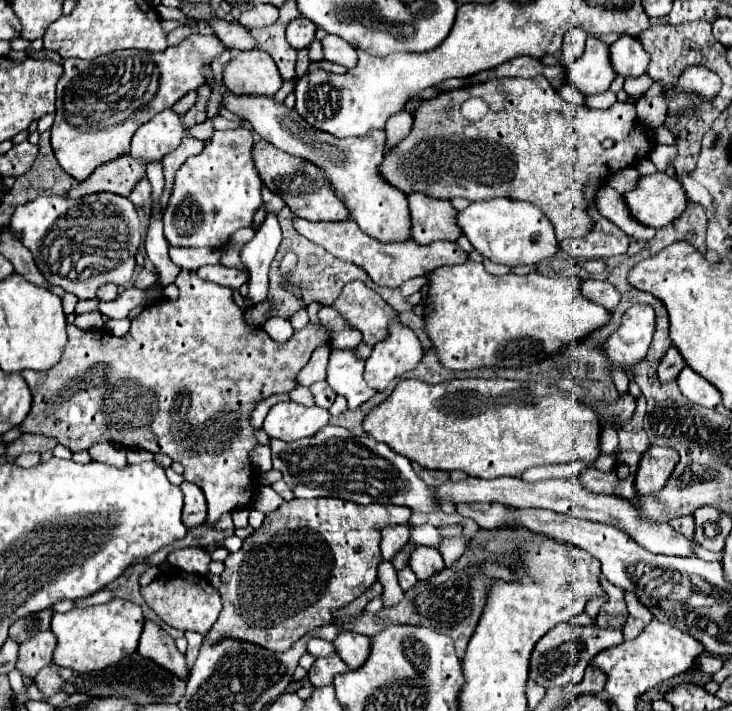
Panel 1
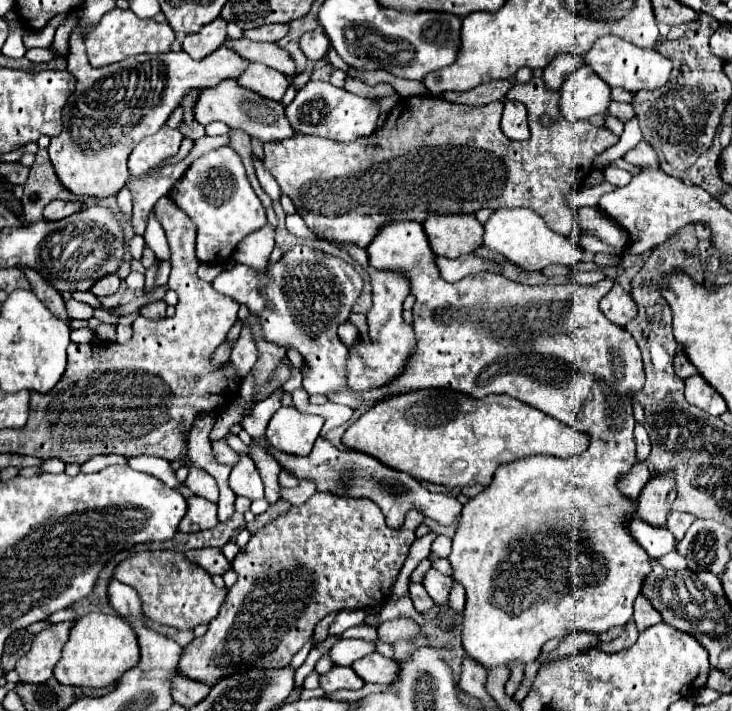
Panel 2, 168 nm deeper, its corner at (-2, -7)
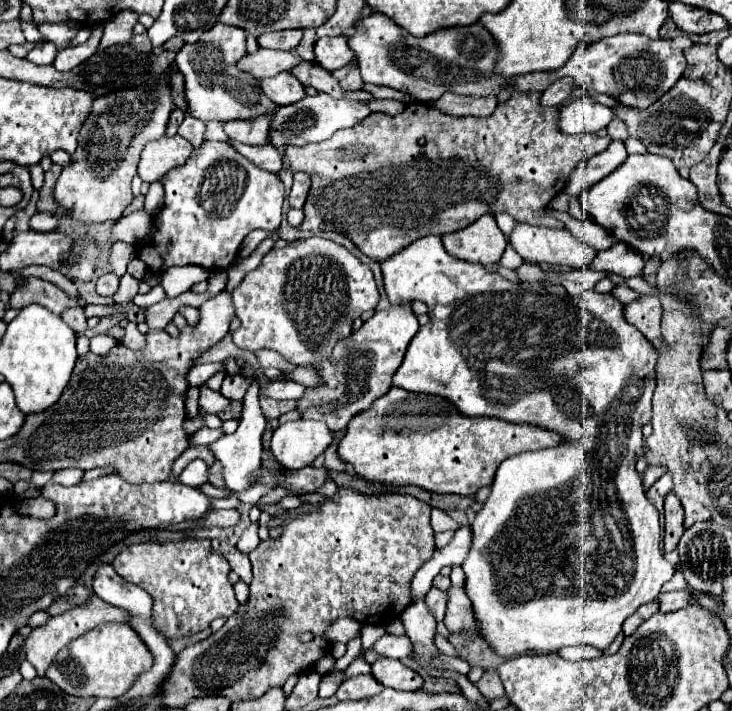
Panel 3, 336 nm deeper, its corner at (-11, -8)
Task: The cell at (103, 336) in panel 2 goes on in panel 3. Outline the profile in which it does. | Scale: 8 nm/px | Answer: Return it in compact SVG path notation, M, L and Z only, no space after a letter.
M94 336L90 340L90 350L94 354L106 354L114 344L116 344L116 340L110 338L110 336Z

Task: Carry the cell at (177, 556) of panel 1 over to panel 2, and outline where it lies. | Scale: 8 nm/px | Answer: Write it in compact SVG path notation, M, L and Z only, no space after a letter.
M217 547L187 551L185 557L191 563L197 563L199 567L203 567L209 575L223 575L227 569L231 569L231 563L225 559L221 549L217 549Z

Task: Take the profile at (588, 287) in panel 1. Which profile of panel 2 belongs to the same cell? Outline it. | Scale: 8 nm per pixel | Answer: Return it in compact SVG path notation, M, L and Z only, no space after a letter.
M613 285L613 289L601 299L599 307L609 321L613 321L621 327L625 327L637 315L637 307L635 307L631 295L627 291L623 291L619 285Z

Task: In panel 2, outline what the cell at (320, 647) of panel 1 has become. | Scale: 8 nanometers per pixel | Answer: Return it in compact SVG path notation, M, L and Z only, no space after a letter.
M339 639L329 649L329 659L335 665L351 665L355 659L365 657L371 651L375 651L371 641L363 641L363 639Z

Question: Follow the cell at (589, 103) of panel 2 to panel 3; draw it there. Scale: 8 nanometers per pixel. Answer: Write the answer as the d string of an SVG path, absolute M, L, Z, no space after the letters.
M586 94L562 108L558 116L558 128L566 134L594 134L608 126L614 112L608 106L596 104Z

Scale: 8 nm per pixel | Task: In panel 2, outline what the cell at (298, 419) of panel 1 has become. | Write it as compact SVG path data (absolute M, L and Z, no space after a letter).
M281 407L267 425L267 439L283 453L309 455L323 423L325 419L319 415L305 415L295 407Z

